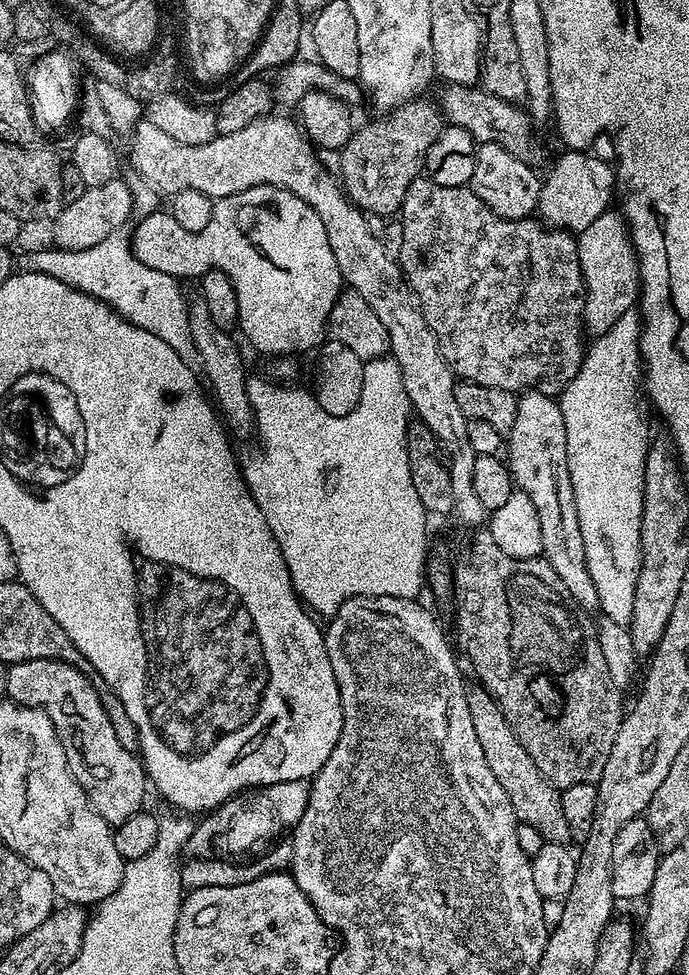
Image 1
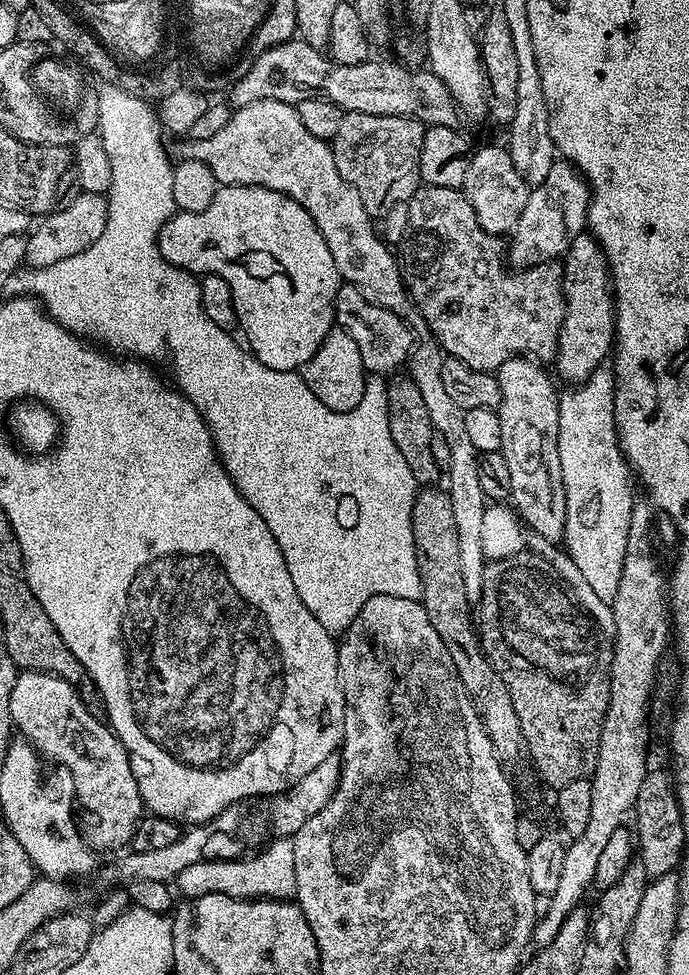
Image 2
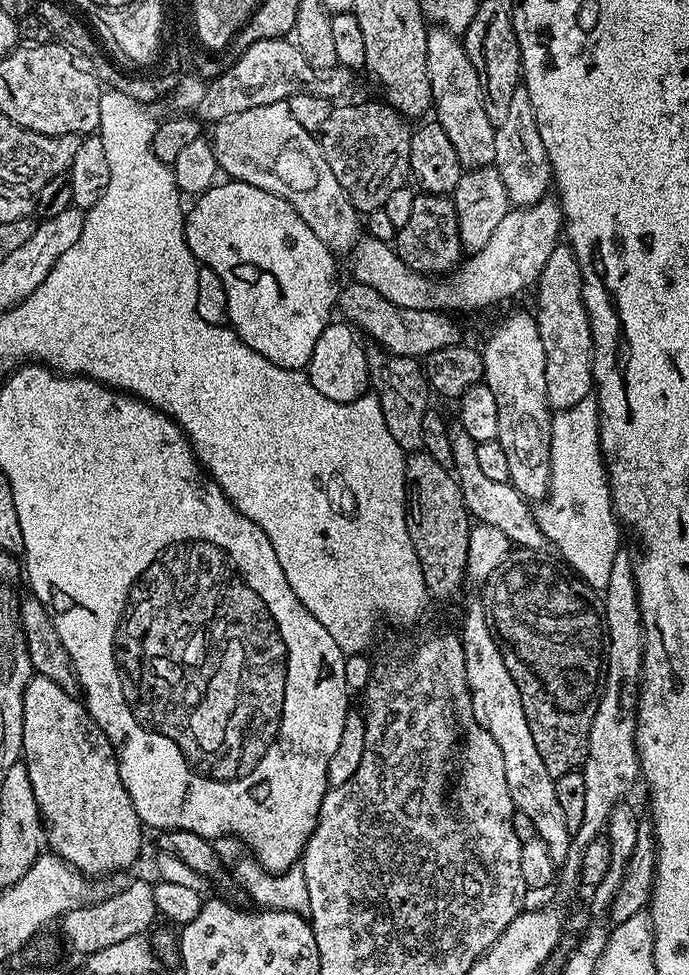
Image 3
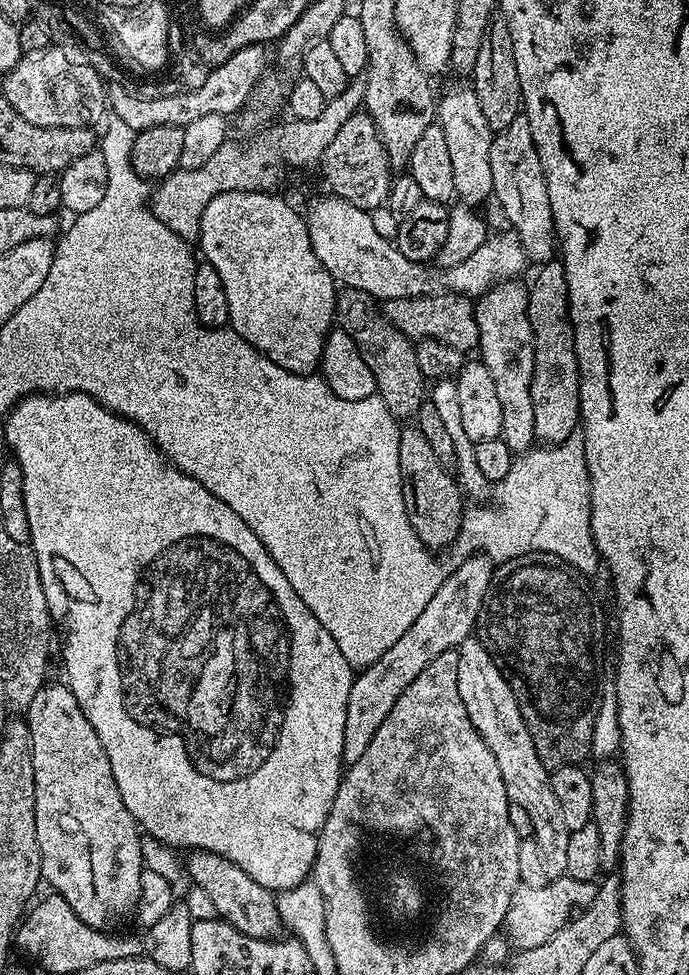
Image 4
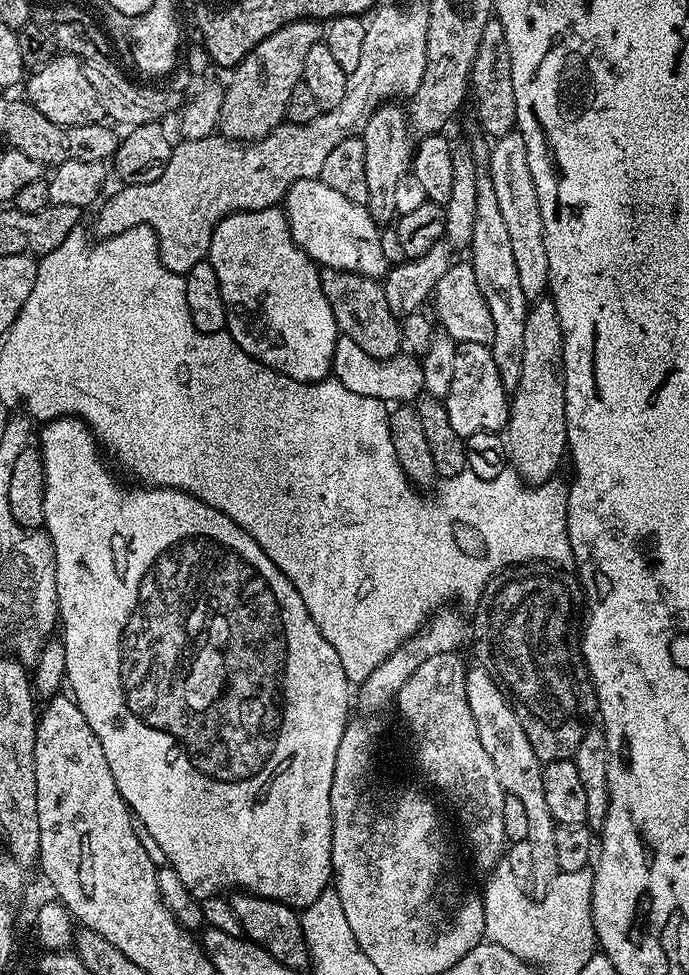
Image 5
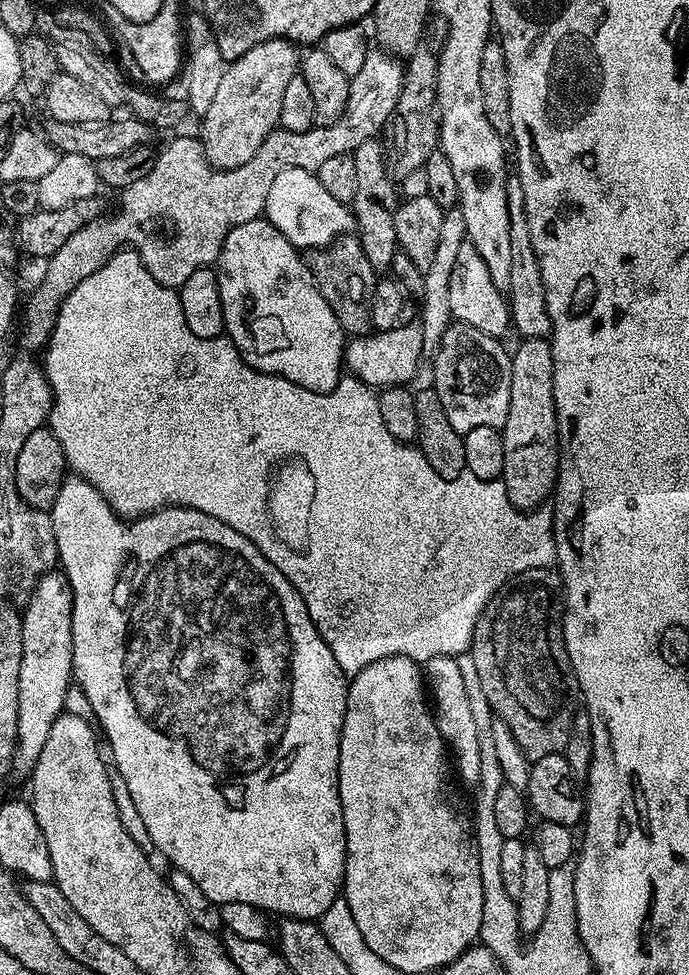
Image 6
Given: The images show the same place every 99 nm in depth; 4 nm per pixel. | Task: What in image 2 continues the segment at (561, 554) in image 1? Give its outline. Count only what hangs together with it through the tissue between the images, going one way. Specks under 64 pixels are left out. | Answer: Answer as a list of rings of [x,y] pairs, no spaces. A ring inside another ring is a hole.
[[[515,356],[513,360],[506,361],[501,368],[496,369],[494,375],[500,387],[500,406],[498,411],[500,413],[500,421],[502,422],[502,446],[500,451],[504,453],[506,463],[510,465],[511,507],[515,508],[517,516],[533,533],[542,535],[544,538],[552,541],[560,542],[563,541],[564,527],[566,526],[566,490],[562,486],[562,462],[558,458],[558,406],[560,405],[560,392],[558,388],[552,385],[553,377],[550,375],[550,372],[550,377],[548,377],[548,372],[544,368],[547,367],[541,366],[535,359],[528,356]]]

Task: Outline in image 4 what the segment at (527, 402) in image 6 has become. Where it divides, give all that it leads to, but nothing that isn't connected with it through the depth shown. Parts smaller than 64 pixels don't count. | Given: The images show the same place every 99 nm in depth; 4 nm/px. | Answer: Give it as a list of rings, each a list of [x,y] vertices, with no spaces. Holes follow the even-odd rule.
[[[553,258],[541,263],[528,289],[528,317],[534,330],[534,378],[532,397],[534,398],[534,430],[540,442],[559,442],[570,433],[577,431],[580,422],[580,375],[574,350],[574,326],[568,309],[566,290],[566,270],[559,259]]]

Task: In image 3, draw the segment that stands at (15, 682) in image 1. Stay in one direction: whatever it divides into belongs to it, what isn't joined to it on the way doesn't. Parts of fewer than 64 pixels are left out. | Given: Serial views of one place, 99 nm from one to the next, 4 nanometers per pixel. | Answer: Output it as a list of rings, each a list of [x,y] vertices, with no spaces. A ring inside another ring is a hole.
[[[33,675],[24,691],[22,738],[22,763],[28,767],[30,786],[34,786],[34,798],[47,825],[47,847],[89,878],[112,876],[115,872],[126,871],[140,856],[145,829],[122,782],[116,751],[87,708],[73,693],[62,690],[58,682],[50,682],[50,678],[45,676]]]

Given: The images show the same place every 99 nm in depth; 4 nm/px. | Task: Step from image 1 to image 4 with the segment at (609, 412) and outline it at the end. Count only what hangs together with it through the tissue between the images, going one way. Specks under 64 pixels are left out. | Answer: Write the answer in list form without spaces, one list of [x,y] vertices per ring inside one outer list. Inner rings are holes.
[[[579,431],[551,446],[536,446],[517,455],[510,466],[510,474],[495,485],[494,496],[495,492],[493,504],[484,502],[479,505],[481,508],[469,507],[465,511],[454,545],[457,557],[471,556],[477,550],[483,550],[493,561],[503,562],[525,556],[528,552],[545,552],[562,558],[562,562],[585,574],[592,574],[596,567],[601,567],[600,552],[590,530],[590,474],[586,466],[584,438]]]

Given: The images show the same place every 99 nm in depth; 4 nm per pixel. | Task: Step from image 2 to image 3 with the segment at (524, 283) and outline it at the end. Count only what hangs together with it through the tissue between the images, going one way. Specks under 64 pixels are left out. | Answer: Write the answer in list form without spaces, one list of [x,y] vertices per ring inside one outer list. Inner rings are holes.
[[[433,192],[417,194],[414,207],[406,226],[395,233],[396,253],[410,266],[410,270],[425,274],[447,274],[457,267],[462,260],[460,235],[458,234],[458,214],[452,205],[451,195],[435,196]]]

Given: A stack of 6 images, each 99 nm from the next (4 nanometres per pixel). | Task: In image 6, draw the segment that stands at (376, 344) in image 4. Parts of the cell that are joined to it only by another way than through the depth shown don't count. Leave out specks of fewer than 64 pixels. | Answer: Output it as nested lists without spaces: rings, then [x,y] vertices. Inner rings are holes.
[[[352,234],[337,236],[327,248],[313,251],[311,256],[313,260],[311,263],[314,265],[312,277],[322,294],[322,298],[326,298],[330,310],[334,310],[334,318],[338,318],[338,322],[344,328],[345,333],[351,334],[353,337],[367,333],[372,328],[372,299],[376,289],[378,270],[374,266],[370,266],[359,239]]]

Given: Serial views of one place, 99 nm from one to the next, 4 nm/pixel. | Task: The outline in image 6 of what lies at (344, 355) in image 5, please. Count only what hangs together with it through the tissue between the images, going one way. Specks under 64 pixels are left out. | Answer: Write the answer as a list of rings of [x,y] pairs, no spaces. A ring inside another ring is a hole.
[[[418,316],[411,317],[388,331],[373,331],[351,337],[345,345],[345,365],[349,373],[371,388],[397,387],[411,383],[423,356],[422,322]]]

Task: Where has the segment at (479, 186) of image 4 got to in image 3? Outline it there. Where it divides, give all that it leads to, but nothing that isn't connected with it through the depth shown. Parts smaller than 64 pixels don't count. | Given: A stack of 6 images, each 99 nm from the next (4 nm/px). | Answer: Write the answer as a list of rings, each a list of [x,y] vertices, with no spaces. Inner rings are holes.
[[[440,26],[429,29],[427,72],[431,78],[436,122],[449,135],[461,167],[465,169],[491,167],[495,163],[495,125],[487,117],[477,68],[470,62],[468,52],[465,51],[461,39],[455,33]]]

